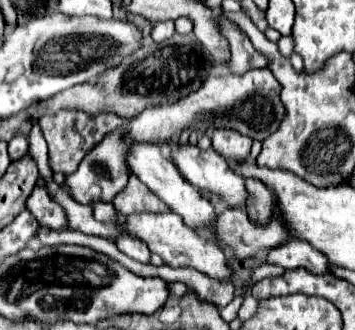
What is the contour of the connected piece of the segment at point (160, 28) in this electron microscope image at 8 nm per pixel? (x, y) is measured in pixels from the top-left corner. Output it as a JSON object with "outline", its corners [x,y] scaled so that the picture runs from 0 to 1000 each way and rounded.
{"outline":[[[465,61],[465,67],[437,67],[431,79],[431,97],[425,97],[425,115],[437,127],[454,127],[454,121],[470,121],[493,103],[493,79],[487,79],[487,61]]]}

